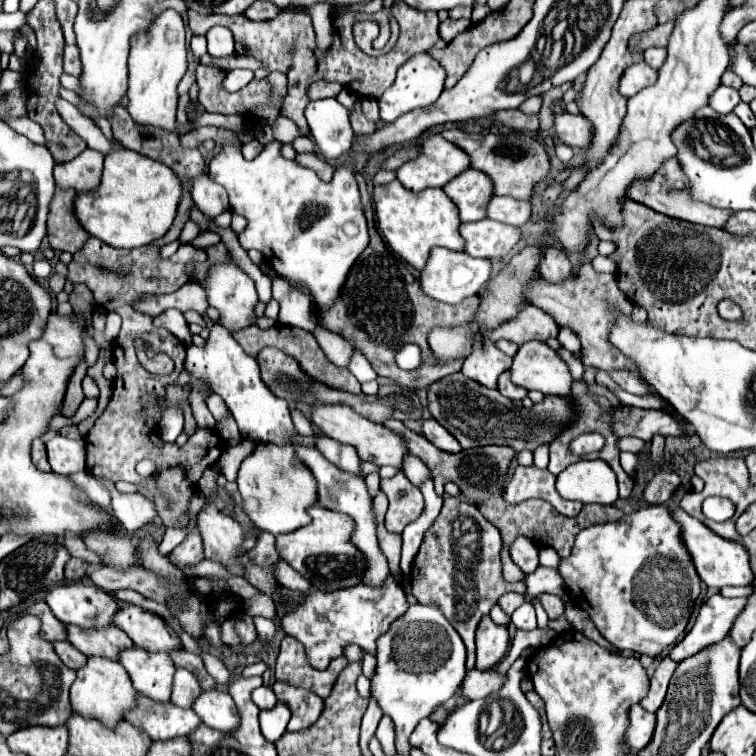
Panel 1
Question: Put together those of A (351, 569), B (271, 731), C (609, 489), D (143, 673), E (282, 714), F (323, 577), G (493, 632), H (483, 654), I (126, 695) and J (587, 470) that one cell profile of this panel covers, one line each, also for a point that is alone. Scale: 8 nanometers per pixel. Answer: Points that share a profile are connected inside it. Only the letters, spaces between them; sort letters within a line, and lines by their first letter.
A F
B E
C J
D
G H
I

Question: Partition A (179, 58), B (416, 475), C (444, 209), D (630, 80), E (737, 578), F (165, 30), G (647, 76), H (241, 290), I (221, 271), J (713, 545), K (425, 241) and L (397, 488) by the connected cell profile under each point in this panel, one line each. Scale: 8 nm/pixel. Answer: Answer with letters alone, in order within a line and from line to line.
A F
B
C K
D G
E J
H I
L

